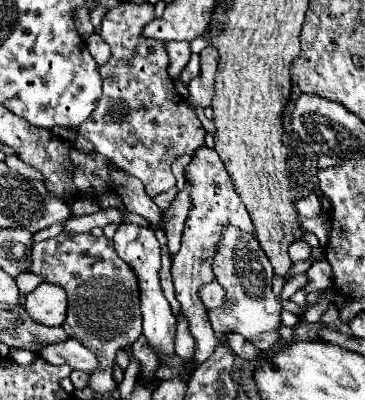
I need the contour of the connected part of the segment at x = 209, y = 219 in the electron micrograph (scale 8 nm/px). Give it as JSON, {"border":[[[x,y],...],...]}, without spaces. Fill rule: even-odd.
{"border":[[[200,146],[196,150],[196,156],[186,168],[186,178],[192,182],[192,208],[186,220],[186,228],[182,234],[182,246],[180,250],[172,256],[172,278],[174,278],[174,288],[176,288],[176,300],[182,306],[182,316],[188,320],[190,334],[196,342],[194,346],[194,362],[202,364],[212,356],[216,346],[220,344],[220,338],[216,336],[214,328],[210,326],[208,320],[208,310],[204,308],[202,300],[198,298],[198,288],[202,284],[208,284],[214,280],[212,272],[212,262],[218,250],[218,240],[222,236],[222,230],[232,224],[240,228],[242,232],[256,234],[254,224],[246,212],[246,206],[242,204],[242,198],[234,192],[234,184],[220,160],[220,156],[206,148]]]}

